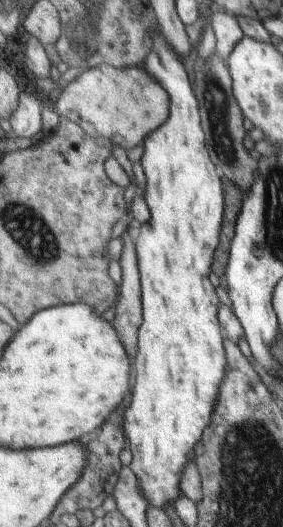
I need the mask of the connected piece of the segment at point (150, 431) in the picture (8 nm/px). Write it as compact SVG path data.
M150 31L152 53L146 59L146 71L162 83L162 87L172 95L172 115L160 131L152 131L143 141L144 153L140 166L146 175L146 195L144 201L150 209L150 219L140 227L135 237L136 263L140 275L141 322L137 329L137 350L134 356L134 387L130 395L130 405L124 411L122 431L131 461L128 465L138 481L138 491L144 497L147 507L164 510L178 499L180 477L190 455L196 452L202 431L210 421L215 407L218 385L224 377L226 358L220 337L219 319L216 319L218 297L210 285L208 271L212 263L212 253L218 245L218 231L222 223L222 189L214 165L204 149L204 133L200 129L198 105L190 89L188 77L176 53L160 31Z

